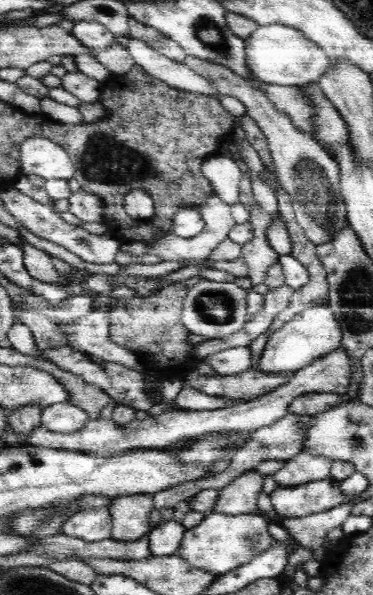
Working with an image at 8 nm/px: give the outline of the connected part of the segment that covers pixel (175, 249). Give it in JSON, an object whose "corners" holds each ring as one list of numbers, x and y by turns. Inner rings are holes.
{"corners":[[215,194,207,198,201,204,199,210,205,222,203,232,193,236,193,238,181,238,173,234,171,230,167,230,163,236,159,236,153,244,145,244,144,242,121,242,120,249,123,252,128,252,137,256,157,256,161,257,163,261,190,261,190,260,203,260,206,259,214,248,223,240,227,239,231,228,235,226,235,220,232,216,232,206,226,204,219,196]]}

